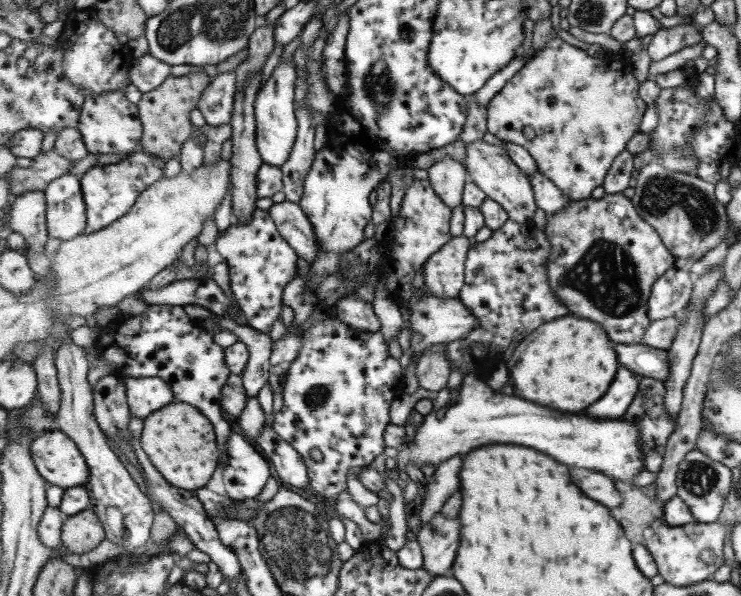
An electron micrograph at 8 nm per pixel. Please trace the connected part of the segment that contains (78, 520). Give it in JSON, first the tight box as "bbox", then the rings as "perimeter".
{"bbox":[63,508,107,554],"perimeter":[[[92,508],[68,516],[63,526],[63,549],[73,554],[85,554],[95,550],[107,537],[102,520]]]}

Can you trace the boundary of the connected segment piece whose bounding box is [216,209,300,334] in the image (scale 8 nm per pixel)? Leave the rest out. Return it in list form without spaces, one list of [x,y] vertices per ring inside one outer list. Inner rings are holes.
[[[257,209],[250,224],[228,228],[216,241],[217,250],[229,268],[231,290],[248,324],[260,333],[269,334],[283,310],[283,290],[295,280],[300,256],[279,232],[269,210]]]

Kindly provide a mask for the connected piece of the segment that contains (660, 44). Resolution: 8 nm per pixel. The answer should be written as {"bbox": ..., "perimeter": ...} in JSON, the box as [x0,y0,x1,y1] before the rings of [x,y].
{"bbox":[647,23,703,62],"perimeter":[[[687,23],[667,29],[662,28],[654,34],[647,53],[652,61],[657,62],[701,41],[703,36],[696,25]]]}

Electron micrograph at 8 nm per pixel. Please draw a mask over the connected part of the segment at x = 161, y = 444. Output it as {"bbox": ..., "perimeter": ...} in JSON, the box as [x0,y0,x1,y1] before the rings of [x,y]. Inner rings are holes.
{"bbox":[141,400,221,491],"perimeter":[[[178,400],[158,412],[145,419],[141,440],[145,453],[173,486],[191,491],[207,486],[221,458],[211,420],[196,406]]]}

